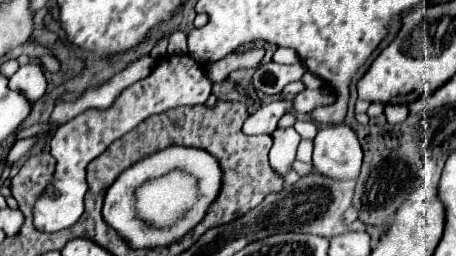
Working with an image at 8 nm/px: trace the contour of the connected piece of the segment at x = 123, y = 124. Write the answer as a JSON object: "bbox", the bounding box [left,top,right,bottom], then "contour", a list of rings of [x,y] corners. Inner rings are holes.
{"bbox":[35,55,213,233],"contour":[[[169,55],[161,61],[145,79],[129,85],[107,109],[87,109],[75,119],[61,125],[51,139],[51,155],[57,159],[53,181],[35,203],[35,227],[45,233],[71,227],[84,212],[84,196],[87,191],[85,167],[91,159],[101,155],[113,141],[135,129],[147,117],[167,111],[171,107],[205,103],[211,95],[213,81],[207,77],[205,67],[193,61],[189,55]]]}

